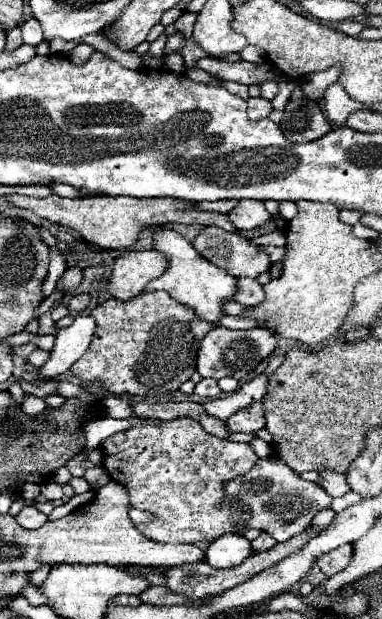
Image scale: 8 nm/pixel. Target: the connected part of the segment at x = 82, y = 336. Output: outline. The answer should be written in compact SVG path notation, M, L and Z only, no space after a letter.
M78 315L70 327L64 327L56 333L54 349L50 351L48 361L40 367L40 379L50 381L56 375L66 373L74 361L78 361L84 351L88 349L88 343L94 335L94 319L90 315Z

